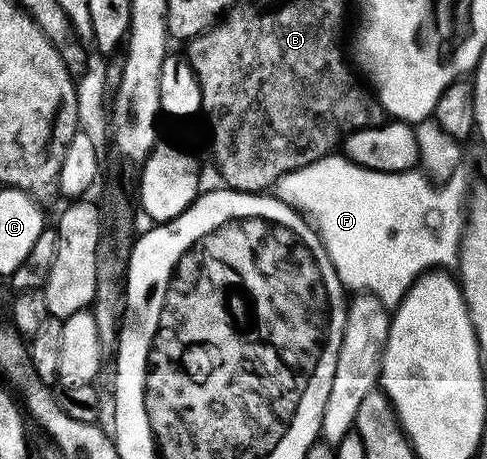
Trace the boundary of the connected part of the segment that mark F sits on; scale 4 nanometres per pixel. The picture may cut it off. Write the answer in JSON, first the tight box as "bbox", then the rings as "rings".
{"bbox":[272,156,468,308],"rings":[[[327,156],[304,168],[288,172],[274,183],[272,190],[283,202],[304,212],[326,245],[338,278],[347,291],[371,294],[378,297],[387,308],[393,308],[402,301],[410,285],[421,274],[450,268],[457,263],[466,225],[464,211],[468,205],[468,185],[464,173],[457,172],[441,184],[435,184],[417,169],[404,170],[401,174],[385,174],[357,166],[345,156],[334,157]]]}

